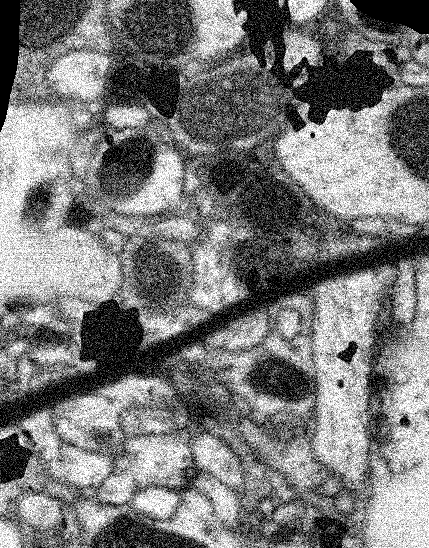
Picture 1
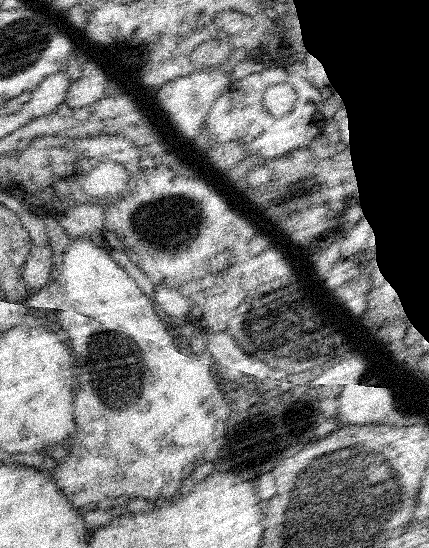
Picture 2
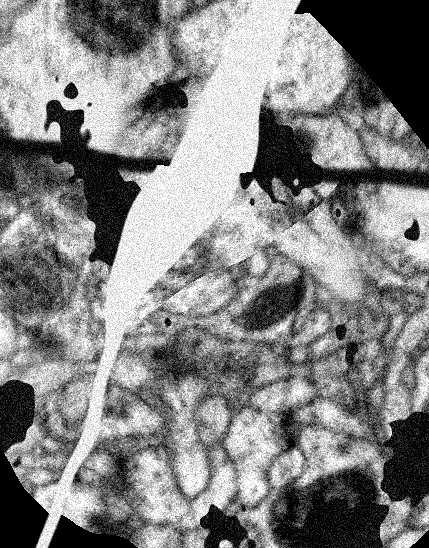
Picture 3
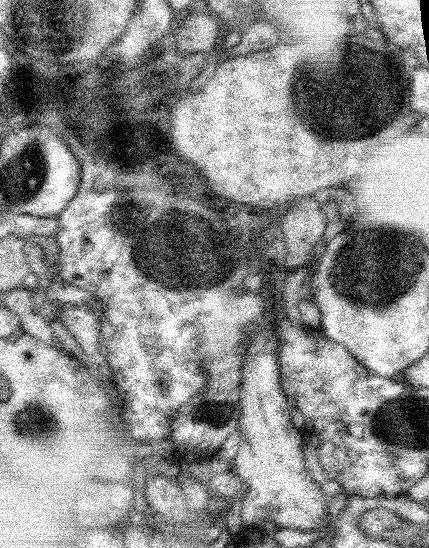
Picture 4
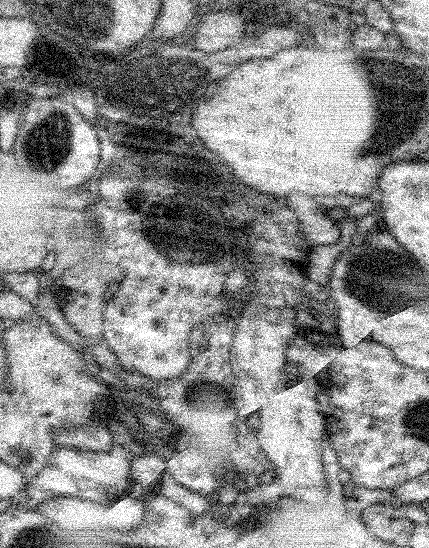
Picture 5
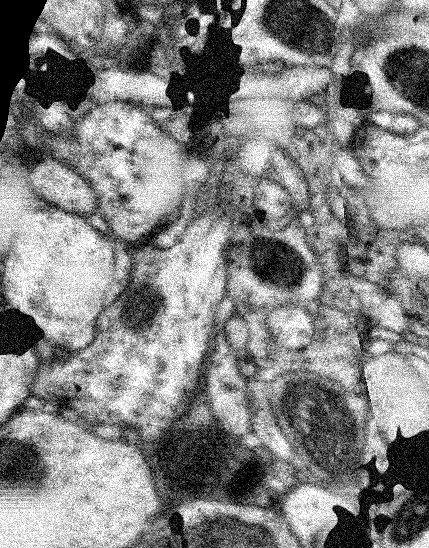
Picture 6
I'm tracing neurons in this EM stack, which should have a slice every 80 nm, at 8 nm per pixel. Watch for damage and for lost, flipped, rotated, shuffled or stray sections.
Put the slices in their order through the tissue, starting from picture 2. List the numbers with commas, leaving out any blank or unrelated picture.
2, 6, 3, 1, 5, 4

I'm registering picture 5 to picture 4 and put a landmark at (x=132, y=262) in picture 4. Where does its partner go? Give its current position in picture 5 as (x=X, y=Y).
(x=136, y=240)

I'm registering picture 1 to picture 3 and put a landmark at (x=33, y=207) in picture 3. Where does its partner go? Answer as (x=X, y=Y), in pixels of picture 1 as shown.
(x=221, y=229)

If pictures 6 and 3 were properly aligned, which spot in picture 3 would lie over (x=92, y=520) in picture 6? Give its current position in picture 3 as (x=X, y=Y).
(x=29, y=60)

